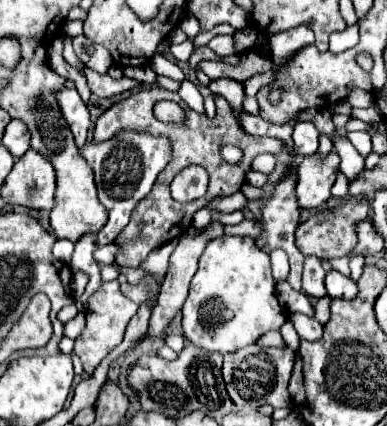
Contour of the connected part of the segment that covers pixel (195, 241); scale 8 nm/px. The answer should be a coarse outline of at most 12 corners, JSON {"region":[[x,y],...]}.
{"region":[[222,224],[190,228],[170,256],[148,336],[162,336],[182,310],[198,258]]}

